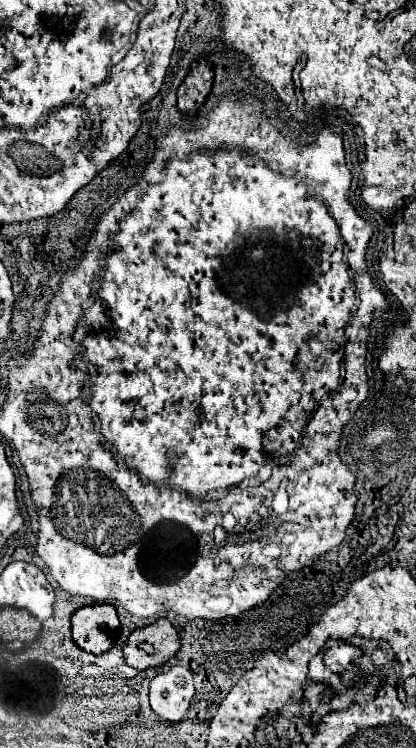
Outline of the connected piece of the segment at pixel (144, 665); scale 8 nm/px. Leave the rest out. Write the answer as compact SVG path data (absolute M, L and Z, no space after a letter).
M159 618L157 622L135 630L129 636L123 654L129 666L137 670L149 670L163 666L177 654L179 648L181 636L177 628L167 618Z

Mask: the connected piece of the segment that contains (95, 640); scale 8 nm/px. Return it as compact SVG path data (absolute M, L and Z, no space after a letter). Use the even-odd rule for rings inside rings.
M111 604L85 606L71 616L75 644L91 654L109 652L119 636L119 626L119 614Z

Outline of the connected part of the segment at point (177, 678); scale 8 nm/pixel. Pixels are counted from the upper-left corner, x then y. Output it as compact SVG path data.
M173 666L167 672L157 674L149 686L151 708L169 722L179 722L185 716L193 694L193 674L183 666Z

